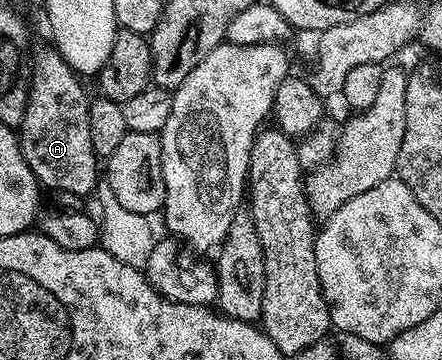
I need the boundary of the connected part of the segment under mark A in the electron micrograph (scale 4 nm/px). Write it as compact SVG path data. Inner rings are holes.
M50 44L43 45L34 50L31 62L31 90L25 115L17 127L19 148L25 155L33 175L40 186L51 189L60 189L63 193L94 194L96 181L101 177L101 161L93 151L93 139L89 139L89 96L83 90L80 74L65 63L58 49Z

